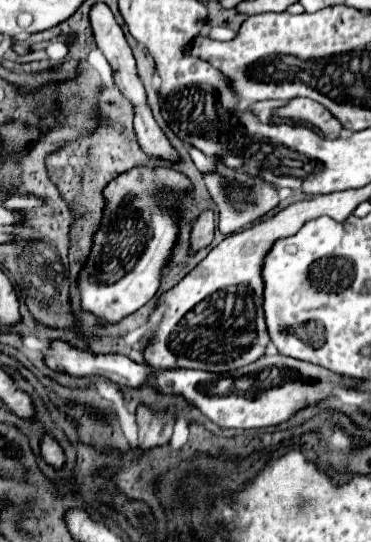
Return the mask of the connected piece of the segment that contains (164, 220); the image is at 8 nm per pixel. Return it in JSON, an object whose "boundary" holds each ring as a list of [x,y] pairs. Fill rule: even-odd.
{"boundary":[[[135,167],[135,169],[119,175],[117,179],[113,179],[103,189],[107,207],[105,207],[105,213],[103,213],[101,227],[95,233],[91,255],[89,255],[83,271],[79,273],[81,305],[83,305],[85,311],[97,315],[103,323],[117,323],[123,317],[131,315],[133,311],[143,307],[159,289],[163,269],[167,265],[167,259],[169,259],[171,247],[175,245],[179,229],[177,229],[175,219],[169,215],[169,211],[161,211],[155,205],[153,193],[157,189],[171,189],[173,193],[187,193],[187,191],[191,191],[191,181],[183,173],[175,171],[173,167],[157,167],[157,169]]]}

